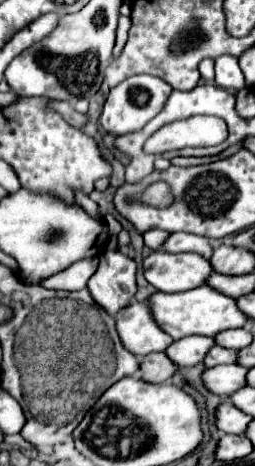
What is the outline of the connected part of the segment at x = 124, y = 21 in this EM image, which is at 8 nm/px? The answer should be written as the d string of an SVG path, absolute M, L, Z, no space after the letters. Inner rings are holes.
M119 16L119 24L117 24L117 44L113 48L113 56L119 56L121 54L121 50L125 46L125 40L127 40L129 26L131 26L131 18L129 16Z

